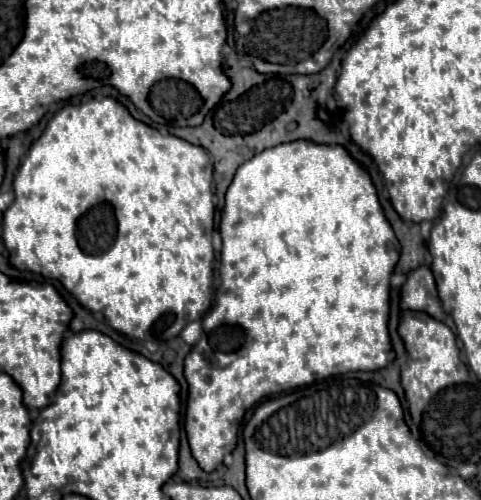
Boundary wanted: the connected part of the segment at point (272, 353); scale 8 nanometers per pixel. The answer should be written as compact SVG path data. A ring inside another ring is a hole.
M297 140L293 144L279 144L277 148L267 148L265 152L241 164L225 194L219 234L223 240L223 248L219 254L221 260L219 292L225 292L225 302L217 302L217 310L209 312L203 318L203 334L185 358L185 380L189 384L187 408L185 408L185 434L193 458L205 472L213 472L223 462L225 454L229 454L235 448L237 428L243 422L245 412L253 408L257 402L273 394L279 394L283 390L305 386L329 376L355 372L355 370L379 370L393 360L391 340L387 332L387 318L389 318L389 276L399 258L399 250L395 246L397 238L381 212L377 190L369 174L347 154L345 148L319 146L319 144L309 144L305 140Z

